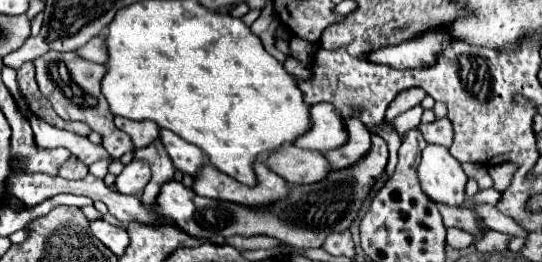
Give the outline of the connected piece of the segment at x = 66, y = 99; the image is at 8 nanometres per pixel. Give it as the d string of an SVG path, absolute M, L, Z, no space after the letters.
M49 51L47 55L35 59L35 69L37 69L39 89L51 101L51 105L59 117L63 117L65 121L87 123L93 131L97 131L101 135L101 139L103 139L101 143L113 159L119 159L125 151L133 151L133 143L131 143L129 135L115 127L107 101L101 95L99 79L103 77L103 65L79 59L79 55L75 55L75 53Z

